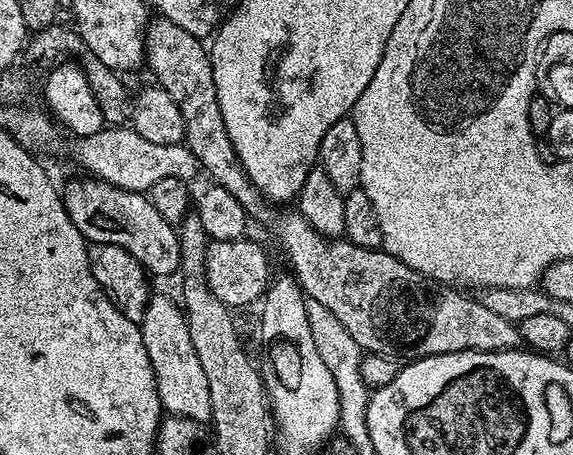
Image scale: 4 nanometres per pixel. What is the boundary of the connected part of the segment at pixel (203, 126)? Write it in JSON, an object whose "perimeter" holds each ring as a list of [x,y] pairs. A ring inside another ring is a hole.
{"perimeter":[[[157,16],[155,19],[149,20],[144,31],[144,56],[146,58],[147,68],[152,68],[152,73],[156,76],[155,84],[166,91],[166,95],[170,95],[170,99],[174,99],[174,103],[178,103],[178,109],[182,111],[182,119],[184,120],[184,141],[189,151],[196,156],[197,164],[204,170],[208,171],[212,176],[211,180],[223,187],[226,191],[230,191],[230,195],[234,195],[234,199],[238,199],[238,203],[242,203],[242,207],[248,212],[249,218],[253,222],[256,221],[260,225],[265,225],[270,232],[276,236],[276,241],[280,244],[282,252],[288,256],[288,261],[292,264],[290,269],[291,276],[295,277],[300,288],[304,290],[304,296],[310,299],[318,299],[338,319],[342,326],[346,327],[346,331],[350,333],[351,338],[358,343],[364,351],[369,354],[380,354],[382,356],[395,359],[415,359],[418,357],[433,357],[434,355],[446,355],[447,353],[461,353],[469,349],[470,351],[482,351],[483,353],[493,353],[494,351],[502,351],[503,349],[514,349],[521,344],[520,331],[517,322],[502,319],[502,315],[498,315],[495,311],[490,311],[486,307],[482,307],[482,303],[475,297],[467,297],[467,292],[461,291],[459,288],[437,283],[427,277],[422,276],[418,271],[414,271],[406,263],[402,263],[396,257],[384,252],[383,248],[367,249],[366,247],[358,247],[353,241],[347,239],[333,239],[318,235],[318,231],[314,231],[314,227],[310,227],[310,223],[295,208],[277,207],[268,198],[262,195],[262,191],[258,191],[258,187],[254,187],[254,183],[246,175],[246,171],[242,167],[242,163],[238,159],[238,155],[234,151],[234,143],[230,143],[230,131],[226,131],[226,123],[222,119],[222,107],[218,105],[218,91],[214,87],[214,71],[212,70],[212,58],[209,50],[206,48],[205,42],[199,37],[190,35],[190,31],[182,31],[182,27],[178,27],[178,23],[167,21],[165,17]]]}

